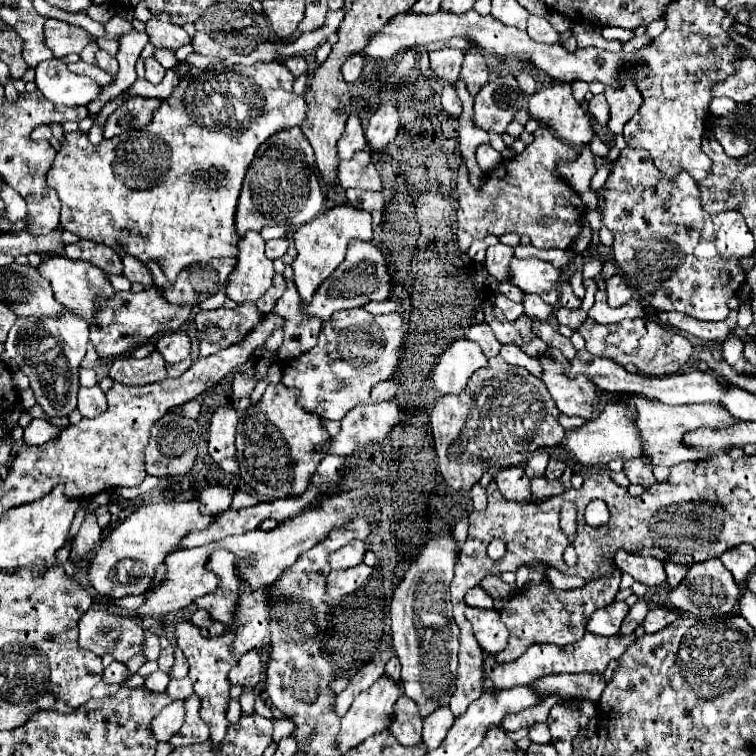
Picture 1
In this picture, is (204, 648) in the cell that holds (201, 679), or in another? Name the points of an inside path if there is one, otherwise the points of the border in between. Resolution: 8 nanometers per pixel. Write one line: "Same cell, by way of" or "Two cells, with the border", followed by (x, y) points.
Same cell, by way of (201, 664)

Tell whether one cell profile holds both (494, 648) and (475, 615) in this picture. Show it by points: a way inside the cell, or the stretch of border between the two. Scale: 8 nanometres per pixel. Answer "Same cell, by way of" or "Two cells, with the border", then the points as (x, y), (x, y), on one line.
Same cell, by way of (486, 633), (477, 625)

